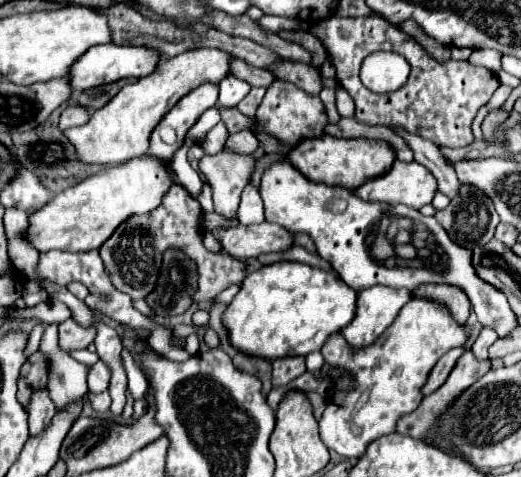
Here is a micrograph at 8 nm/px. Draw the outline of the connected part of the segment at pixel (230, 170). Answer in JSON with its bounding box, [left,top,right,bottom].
[198,149,258,217]

